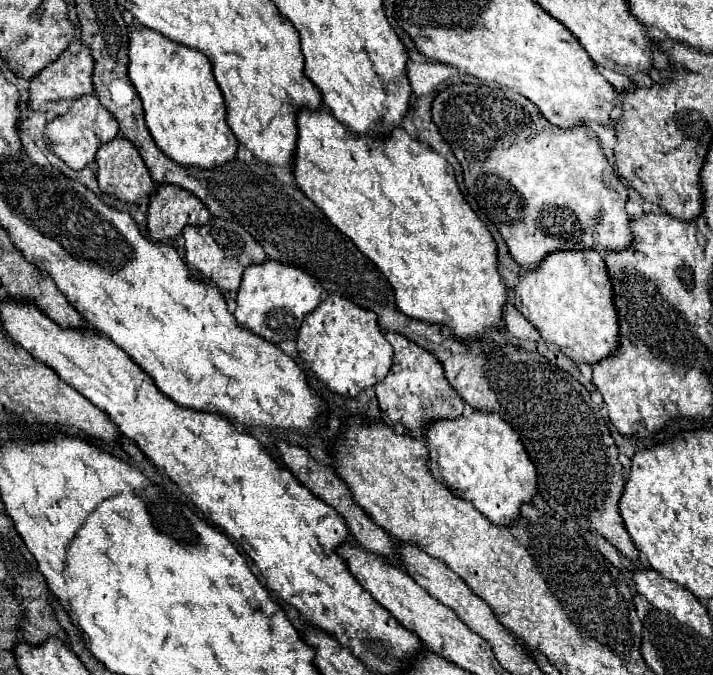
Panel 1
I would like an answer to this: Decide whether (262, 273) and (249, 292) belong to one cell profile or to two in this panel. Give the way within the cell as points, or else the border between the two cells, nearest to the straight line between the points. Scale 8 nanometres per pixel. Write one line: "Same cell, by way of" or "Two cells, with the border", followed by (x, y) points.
Same cell, by way of (249, 291)

